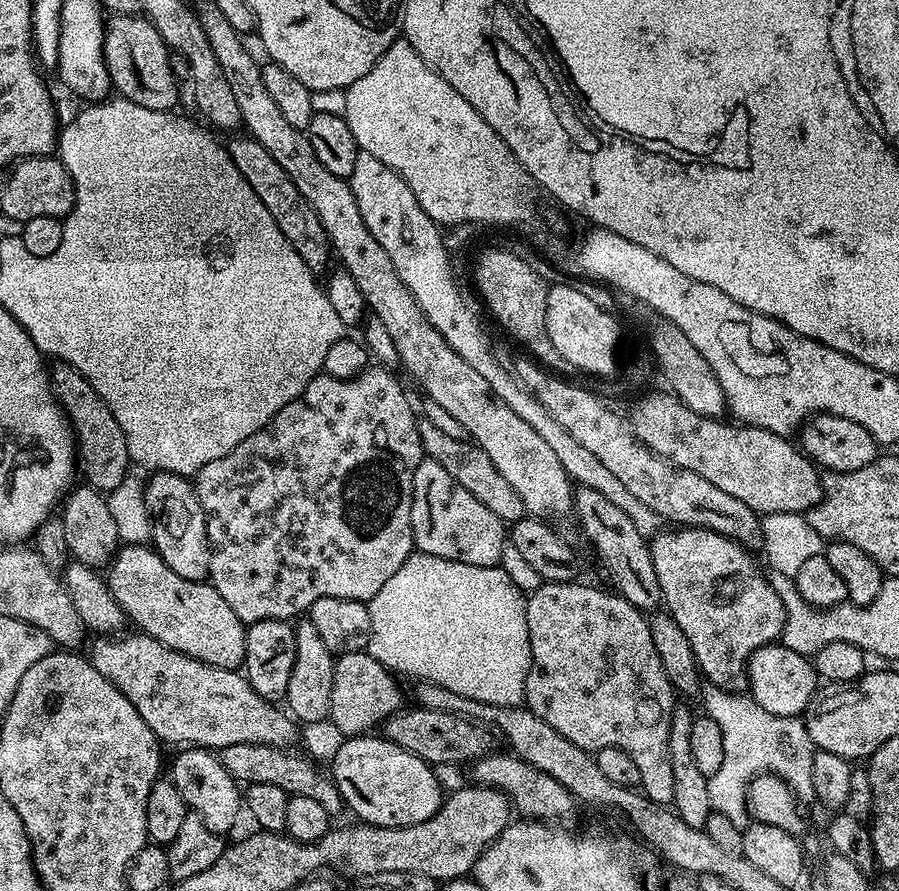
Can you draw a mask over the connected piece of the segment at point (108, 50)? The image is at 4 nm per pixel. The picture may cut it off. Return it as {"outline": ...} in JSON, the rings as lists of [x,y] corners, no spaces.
{"outline":[[[140,14],[113,15],[104,30],[104,61],[112,88],[120,91],[117,93],[123,99],[159,112],[170,112],[177,107],[181,85],[172,72],[170,49],[158,30],[154,30],[151,20]]]}

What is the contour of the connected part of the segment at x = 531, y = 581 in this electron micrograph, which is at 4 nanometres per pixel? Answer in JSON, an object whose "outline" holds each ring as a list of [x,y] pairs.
{"outline":[[[511,542],[505,543],[499,566],[494,568],[470,566],[462,562],[454,562],[446,558],[431,556],[419,550],[413,551],[412,555],[408,557],[408,560],[402,562],[402,566],[398,566],[396,573],[387,580],[386,586],[382,586],[382,590],[378,590],[378,594],[374,594],[374,598],[367,601],[368,613],[370,614],[370,638],[368,639],[366,650],[375,660],[382,662],[382,666],[393,674],[401,674],[400,672],[402,672],[406,676],[413,676],[413,681],[437,684],[446,690],[454,690],[454,694],[473,696],[475,700],[481,700],[494,706],[519,708],[524,704],[526,674],[530,674],[530,666],[532,665],[530,638],[528,637],[526,610],[524,609],[526,603],[525,594],[531,594],[534,590],[538,590],[541,583],[538,570],[534,570],[523,560],[522,554],[518,554],[518,550],[514,550]]]}

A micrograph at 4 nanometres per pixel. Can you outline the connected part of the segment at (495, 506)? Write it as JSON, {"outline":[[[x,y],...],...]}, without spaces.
{"outline":[[[421,419],[419,426],[420,444],[427,459],[438,462],[438,466],[442,466],[442,470],[446,470],[446,474],[450,474],[450,478],[454,478],[454,482],[462,486],[462,490],[470,490],[470,494],[474,494],[474,498],[478,498],[478,502],[482,502],[482,506],[486,506],[486,510],[490,510],[490,514],[494,514],[499,520],[515,522],[524,519],[526,513],[522,498],[514,494],[514,486],[510,486],[510,482],[506,482],[502,474],[498,474],[494,462],[490,462],[490,457],[477,444],[473,444],[471,439],[449,438],[429,420]]]}

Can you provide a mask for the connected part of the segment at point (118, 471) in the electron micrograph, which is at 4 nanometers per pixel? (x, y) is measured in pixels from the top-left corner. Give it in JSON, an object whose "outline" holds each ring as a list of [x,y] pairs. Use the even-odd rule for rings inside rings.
{"outline":[[[64,360],[53,361],[50,368],[50,379],[53,392],[72,425],[73,437],[77,446],[77,459],[81,473],[85,474],[87,485],[96,488],[101,493],[112,492],[122,484],[129,475],[129,452],[126,450],[126,438],[122,428],[114,419],[114,414],[99,397],[97,390],[83,378],[78,370]]]}

